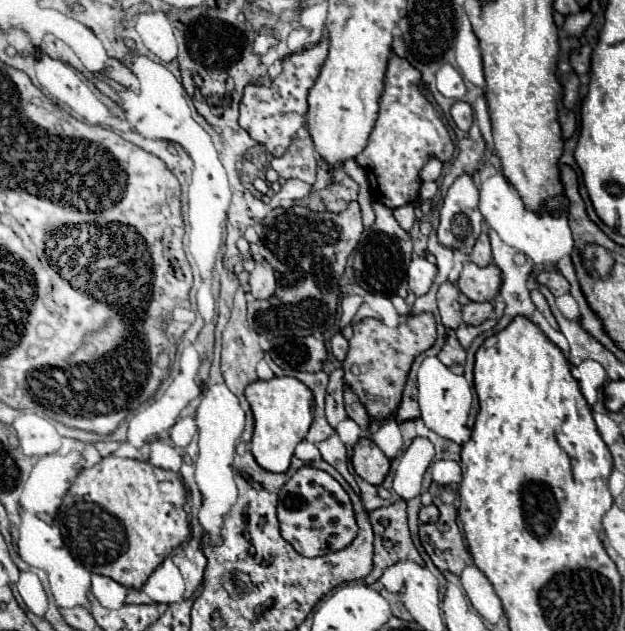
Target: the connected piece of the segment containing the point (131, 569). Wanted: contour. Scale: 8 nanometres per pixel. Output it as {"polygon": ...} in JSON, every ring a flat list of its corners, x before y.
{"polygon":[[104,457,90,469,84,469,70,491,66,493,58,517,64,543,70,555,82,563,90,573,106,575,126,587,142,589,148,577,156,571,156,567,170,557,170,553,186,545,190,541,190,521,186,511,186,489,178,473,154,467,148,461,138,459,122,459,122,457]]}

